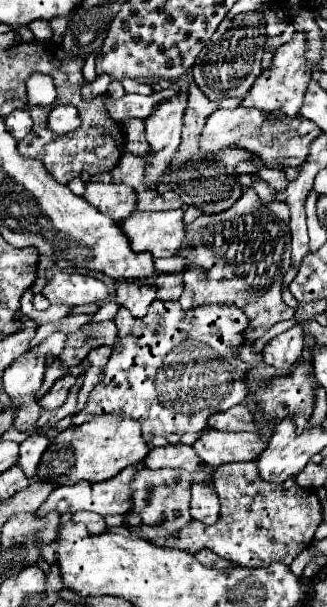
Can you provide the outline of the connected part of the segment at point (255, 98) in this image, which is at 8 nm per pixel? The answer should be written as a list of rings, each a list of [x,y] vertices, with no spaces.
[[[295,33],[287,43],[283,43],[277,49],[273,57],[273,67],[257,77],[257,81],[249,89],[249,95],[243,101],[243,107],[257,107],[263,111],[283,109],[285,115],[291,117],[299,115],[307,85],[309,85],[309,61],[305,59],[305,35]]]

